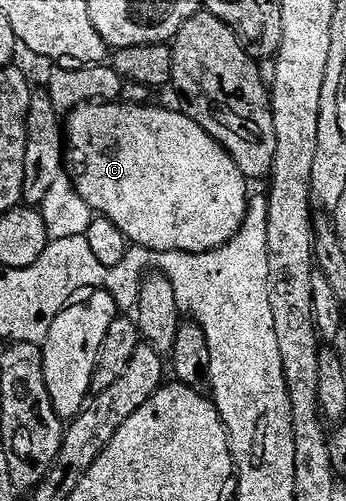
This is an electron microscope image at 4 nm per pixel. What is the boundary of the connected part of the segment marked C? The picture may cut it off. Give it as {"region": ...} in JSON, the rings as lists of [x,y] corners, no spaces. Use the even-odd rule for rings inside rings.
{"region":[[[126,82],[123,87],[123,103],[84,103],[66,118],[65,121],[65,141],[69,146],[69,173],[75,180],[75,187],[67,175],[59,176],[53,182],[51,190],[45,196],[41,206],[41,212],[45,219],[47,235],[50,240],[63,238],[73,238],[86,236],[89,247],[92,248],[93,255],[100,260],[101,265],[106,269],[119,266],[127,254],[129,242],[125,236],[131,240],[132,246],[140,249],[152,249],[158,253],[208,253],[214,249],[220,249],[222,245],[229,243],[247,218],[249,206],[247,206],[247,184],[248,178],[244,176],[242,168],[231,157],[231,154],[223,148],[217,141],[212,141],[211,137],[192,117],[188,117],[186,112],[174,113],[171,109],[154,109],[151,105],[143,105],[155,96],[155,91],[143,84]],[[91,209],[96,209],[99,213],[104,213],[107,219],[97,219],[91,224]]]}

